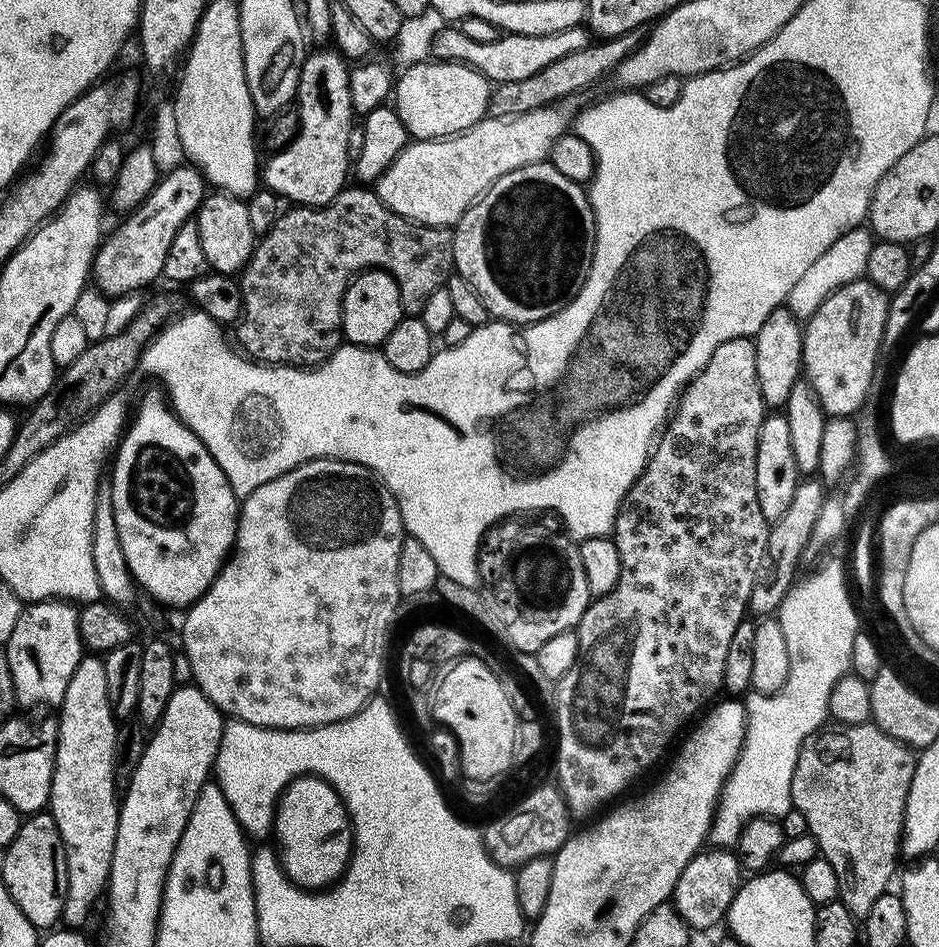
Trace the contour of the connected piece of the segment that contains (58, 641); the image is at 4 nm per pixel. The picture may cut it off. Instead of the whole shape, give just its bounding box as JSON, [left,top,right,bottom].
[15,601,84,708]

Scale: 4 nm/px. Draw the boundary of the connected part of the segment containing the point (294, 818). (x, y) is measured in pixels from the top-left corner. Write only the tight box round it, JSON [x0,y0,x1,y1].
[274,774,352,890]

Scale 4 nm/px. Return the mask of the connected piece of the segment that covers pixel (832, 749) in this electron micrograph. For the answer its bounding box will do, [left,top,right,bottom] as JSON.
[792,723,917,918]

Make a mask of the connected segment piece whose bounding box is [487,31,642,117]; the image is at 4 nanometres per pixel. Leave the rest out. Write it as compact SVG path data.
M639 31L627 32L621 36L589 43L587 48L564 55L557 62L544 67L538 74L530 78L497 85L489 95L487 113L496 117L516 116L518 113L528 113L532 109L551 105L559 101L556 100L558 98L588 87L607 72L609 75L635 48L639 48L641 43L642 36Z

